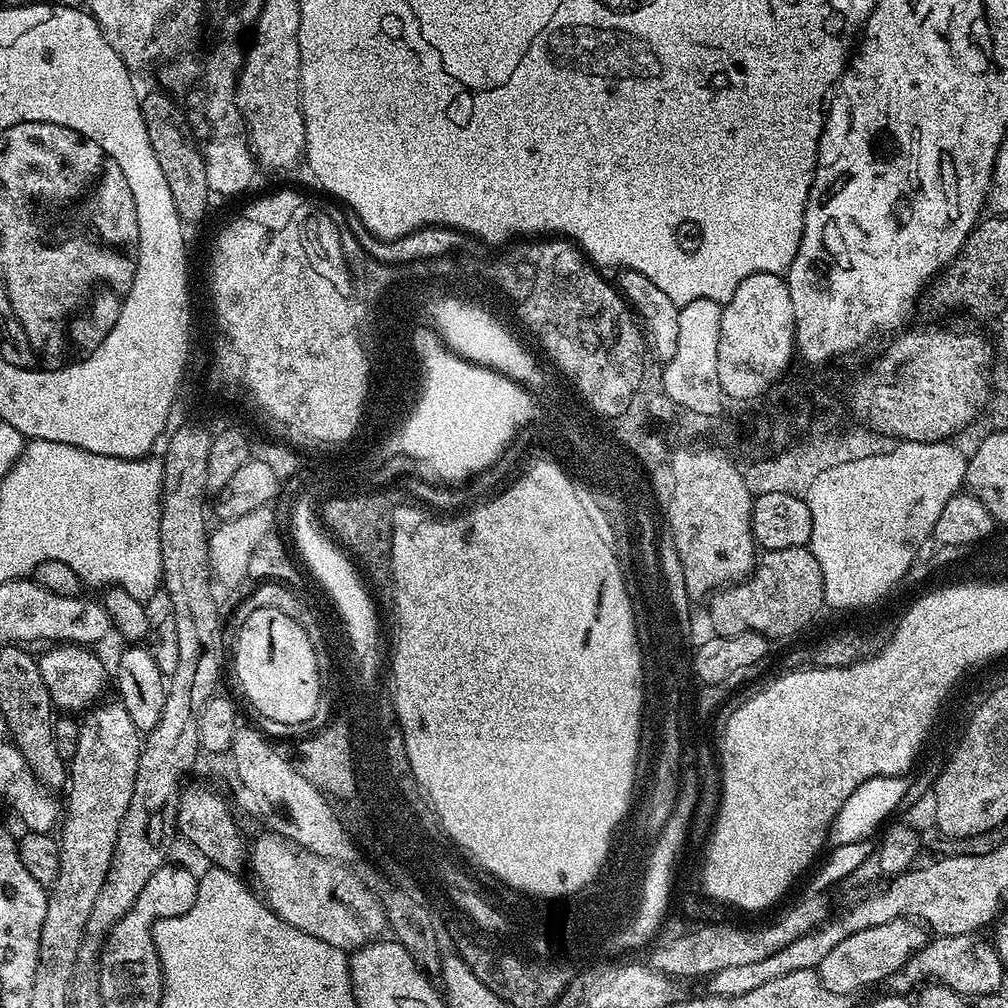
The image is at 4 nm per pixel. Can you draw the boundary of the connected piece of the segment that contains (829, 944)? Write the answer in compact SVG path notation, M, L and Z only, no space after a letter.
M844 911L839 913L837 920L829 921L816 928L815 931L798 937L796 941L790 942L780 952L771 954L770 957L763 958L760 962L753 962L748 966L729 967L709 975L706 980L709 988L707 991L713 996L735 998L735 996L742 994L750 994L750 990L758 990L758 986L766 986L766 982L770 982L774 978L782 978L791 972L807 972L819 969L822 958L826 958L826 954L830 954L830 950L834 950L834 946L838 942L842 942L840 930L842 930L842 938L846 938L848 935L844 932L846 930Z

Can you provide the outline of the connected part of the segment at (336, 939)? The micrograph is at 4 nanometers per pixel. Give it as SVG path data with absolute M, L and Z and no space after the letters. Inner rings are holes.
M267 834L256 840L256 845L250 848L250 872L256 875L260 883L259 895L265 904L272 909L273 914L282 918L290 926L326 942L341 950L355 950L364 945L379 940L386 932L386 913L384 905L376 898L375 892L360 879L359 875L349 865L340 864L325 856L315 856L307 848L280 834Z

